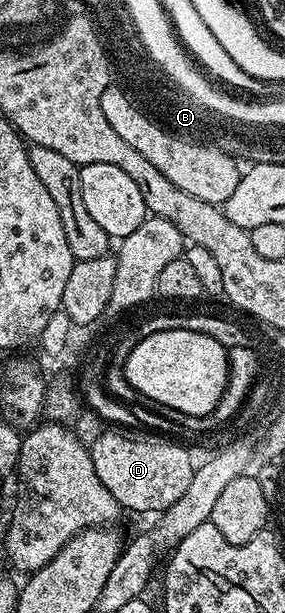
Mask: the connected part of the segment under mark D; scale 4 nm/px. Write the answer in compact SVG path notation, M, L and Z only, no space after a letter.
M123 432L104 433L96 442L91 442L92 458L94 459L94 471L98 471L98 479L102 479L102 484L106 486L106 491L110 491L112 498L118 502L121 510L132 513L152 513L159 515L164 510L169 509L186 492L186 487L190 487L190 479L194 472L194 460L180 445L175 445L172 439L162 439L155 441L152 437L123 437Z

